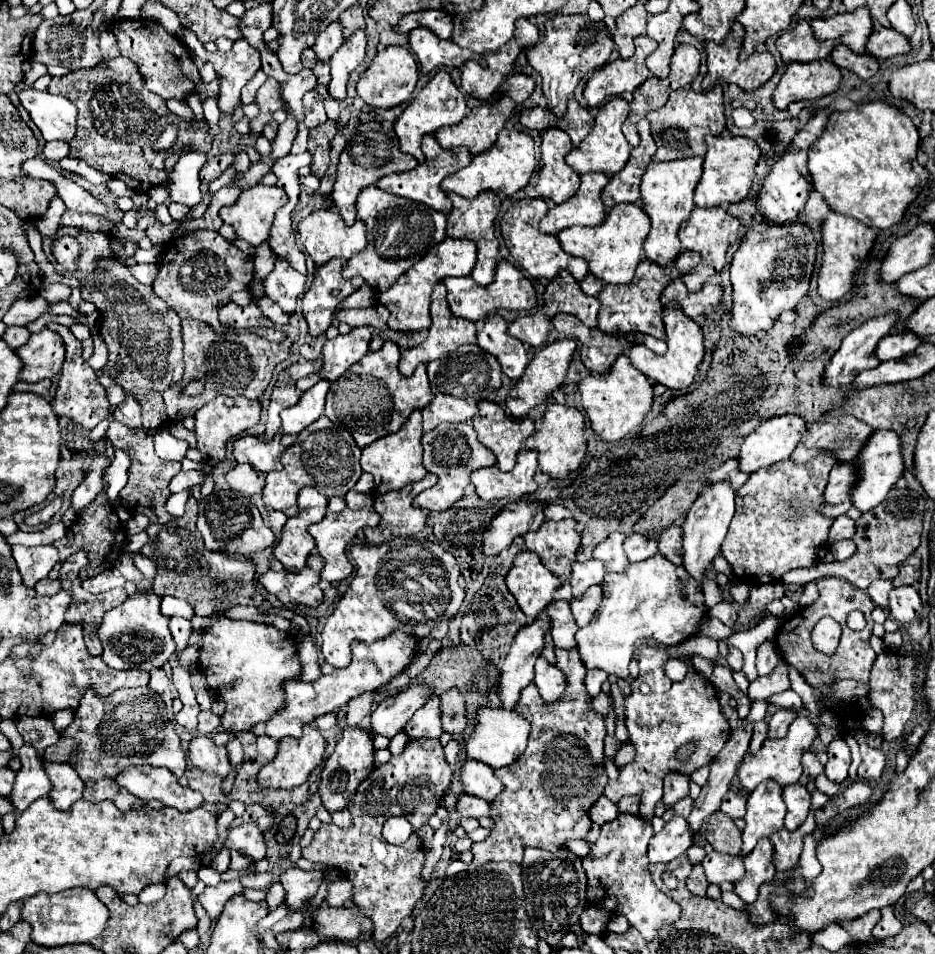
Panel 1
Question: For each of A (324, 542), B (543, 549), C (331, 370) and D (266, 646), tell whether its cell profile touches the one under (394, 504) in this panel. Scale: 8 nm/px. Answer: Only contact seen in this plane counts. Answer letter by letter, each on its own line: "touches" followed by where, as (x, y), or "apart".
A: touches (379, 518)
B: apart
C: apart
D: apart

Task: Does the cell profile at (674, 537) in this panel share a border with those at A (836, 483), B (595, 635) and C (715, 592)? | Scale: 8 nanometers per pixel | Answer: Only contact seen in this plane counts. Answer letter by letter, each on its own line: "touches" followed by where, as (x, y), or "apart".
A: apart
B: touches (669, 559)
C: apart

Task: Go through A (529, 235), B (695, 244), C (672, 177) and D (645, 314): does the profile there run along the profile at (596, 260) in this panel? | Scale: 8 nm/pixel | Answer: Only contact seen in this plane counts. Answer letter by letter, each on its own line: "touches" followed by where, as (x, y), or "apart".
A: touches (572, 255)
B: apart
C: touches (649, 229)
D: touches (631, 281)

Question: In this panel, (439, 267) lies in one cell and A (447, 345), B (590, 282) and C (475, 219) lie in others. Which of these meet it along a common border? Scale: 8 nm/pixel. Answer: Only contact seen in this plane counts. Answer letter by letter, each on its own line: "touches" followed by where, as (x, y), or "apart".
A: touches (429, 303)
B: apart
C: touches (474, 243)

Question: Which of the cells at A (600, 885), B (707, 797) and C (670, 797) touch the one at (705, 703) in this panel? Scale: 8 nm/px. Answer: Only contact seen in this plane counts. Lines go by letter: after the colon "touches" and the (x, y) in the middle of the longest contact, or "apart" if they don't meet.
A: touches (643, 819)
B: touches (722, 748)
C: touches (664, 778)

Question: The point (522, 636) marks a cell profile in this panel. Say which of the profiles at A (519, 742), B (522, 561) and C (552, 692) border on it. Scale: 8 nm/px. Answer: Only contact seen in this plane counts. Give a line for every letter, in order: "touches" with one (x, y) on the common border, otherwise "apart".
A: touches (506, 709)
B: touches (538, 616)
C: touches (533, 668)

